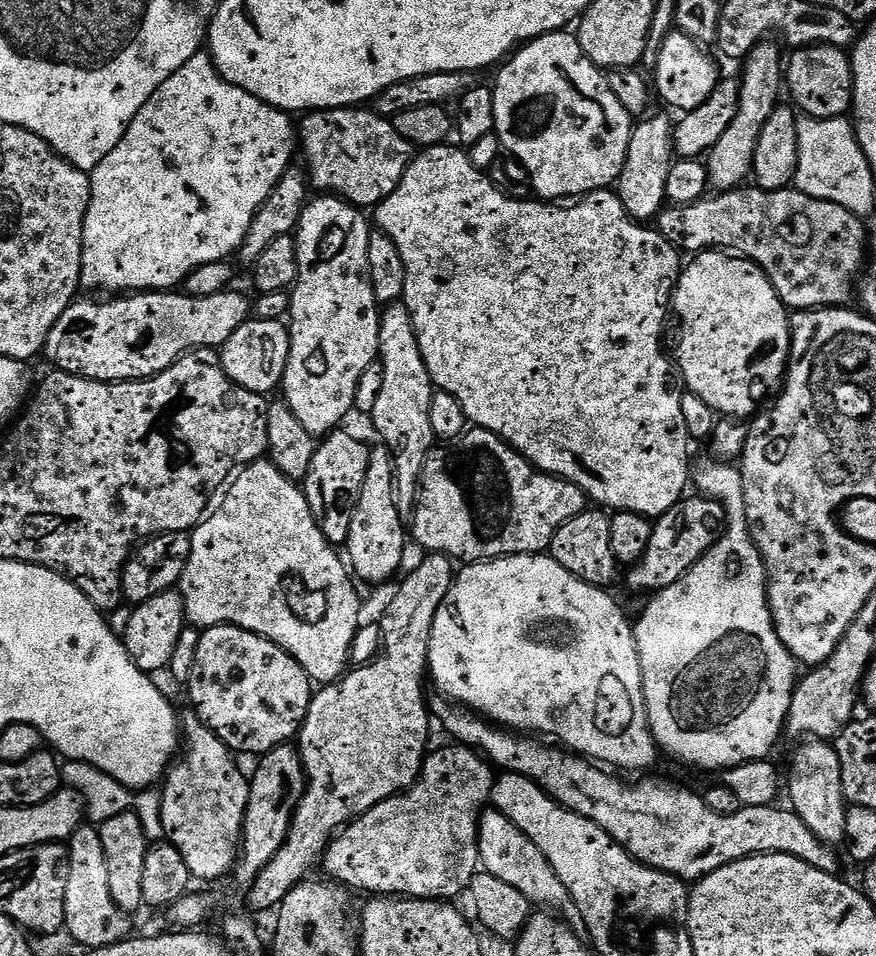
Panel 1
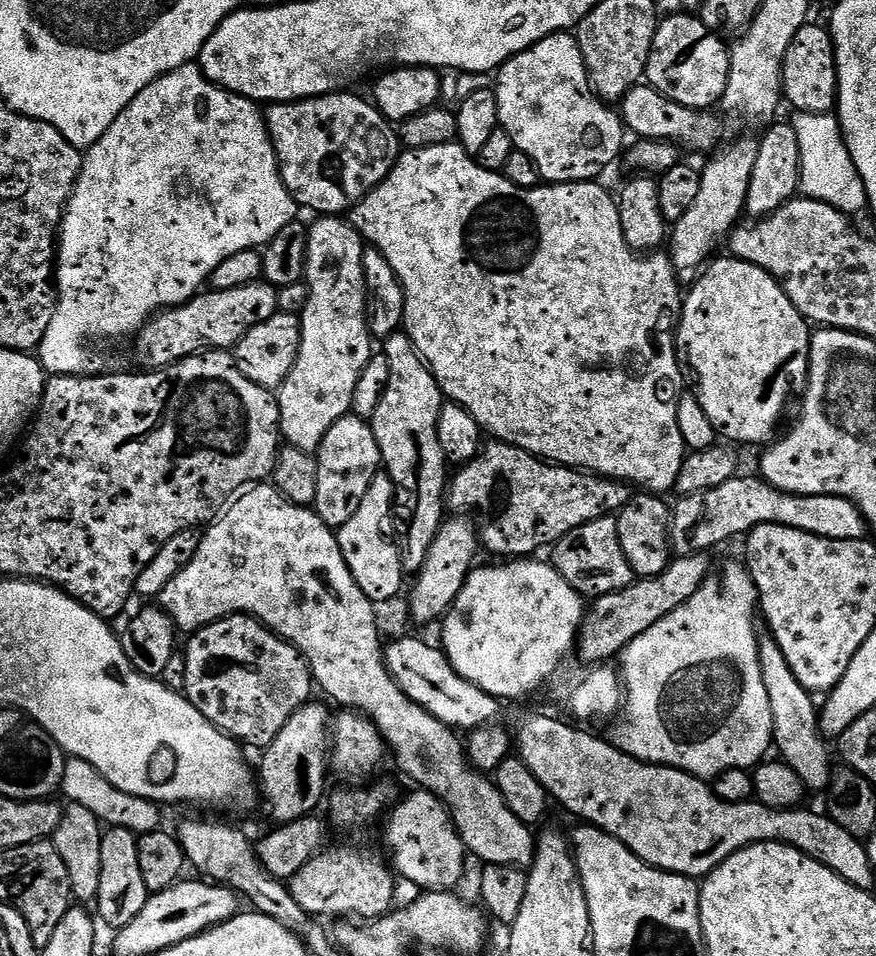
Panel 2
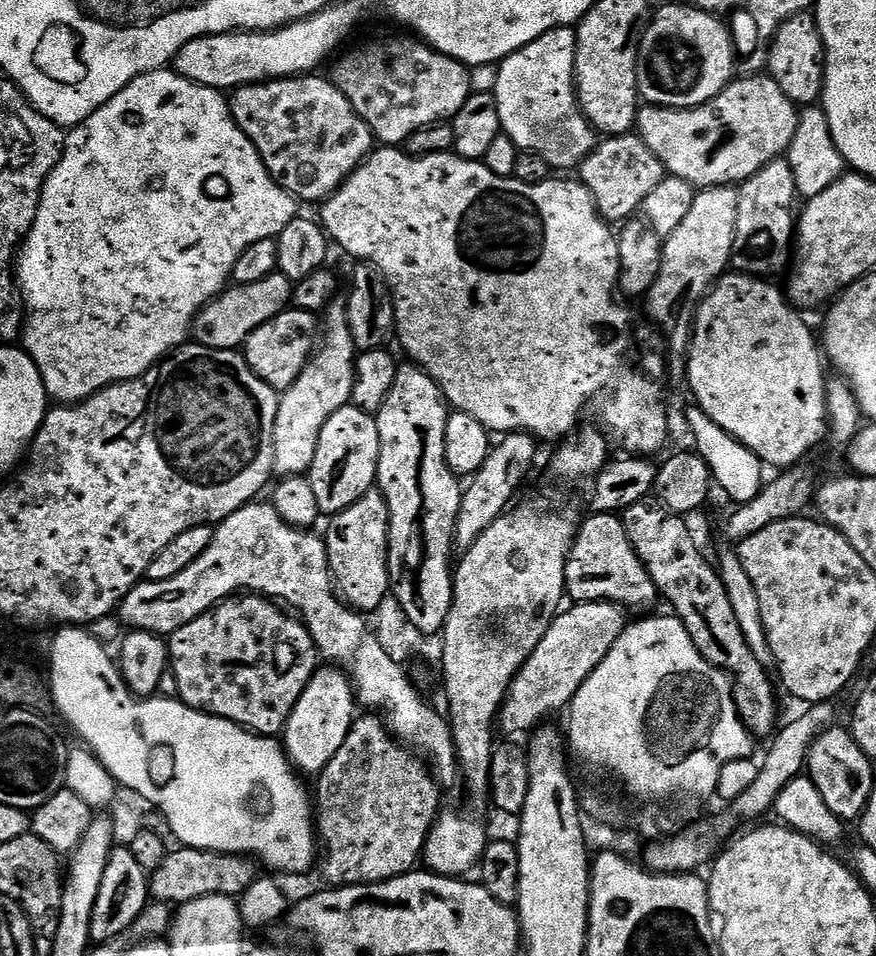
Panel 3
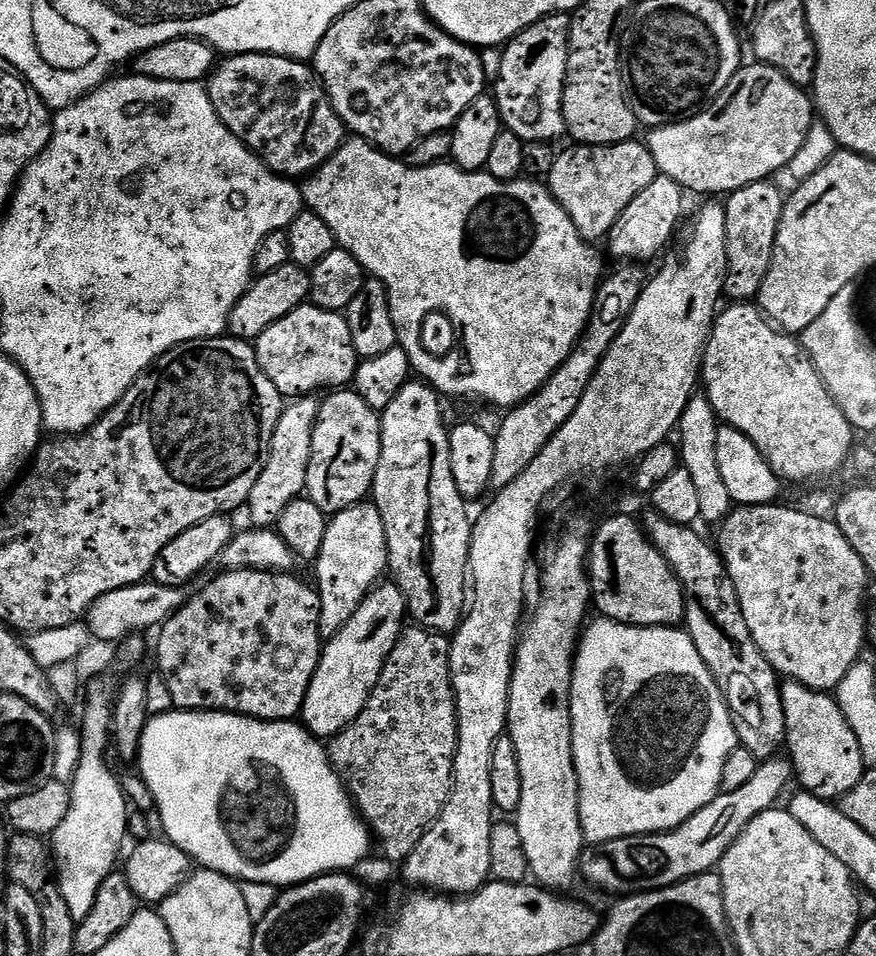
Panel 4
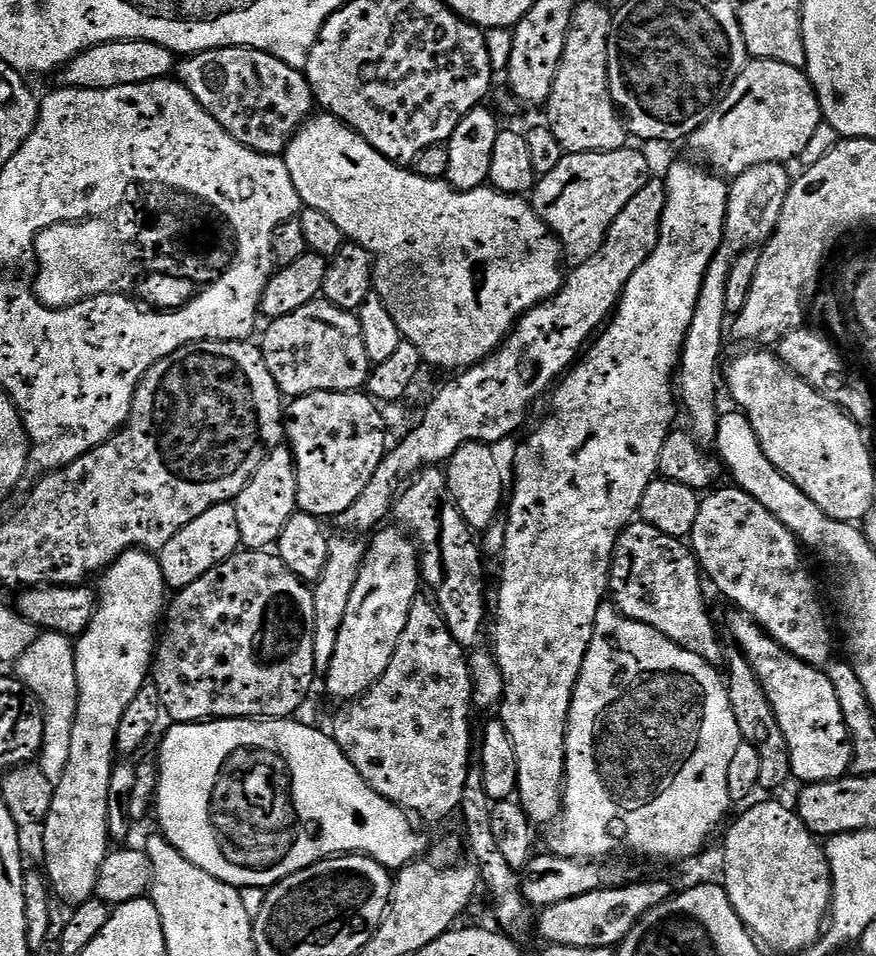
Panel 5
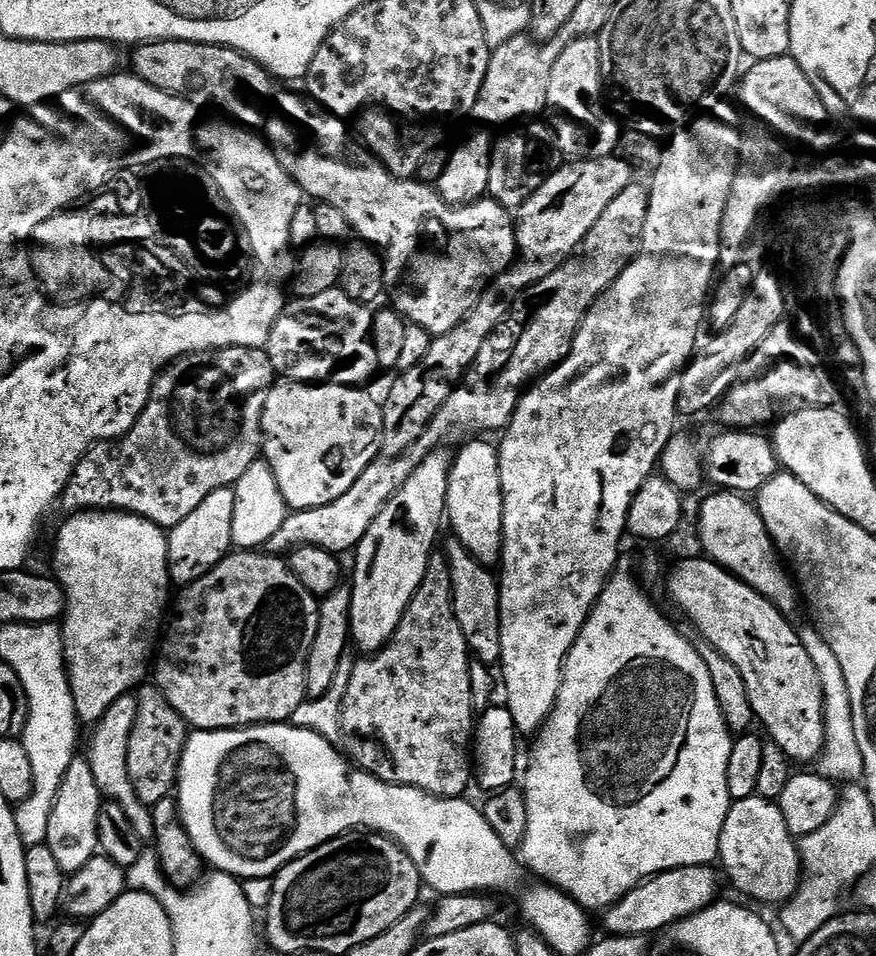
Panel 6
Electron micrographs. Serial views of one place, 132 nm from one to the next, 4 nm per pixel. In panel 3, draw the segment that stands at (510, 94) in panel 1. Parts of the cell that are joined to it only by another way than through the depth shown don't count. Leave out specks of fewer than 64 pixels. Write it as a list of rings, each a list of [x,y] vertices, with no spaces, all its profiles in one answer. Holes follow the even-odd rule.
[[[569,26],[566,28],[555,28],[546,34],[542,34],[534,42],[530,42],[525,48],[520,48],[514,54],[510,54],[506,59],[501,60],[497,70],[497,86],[494,91],[496,101],[498,102],[498,118],[500,119],[500,127],[503,135],[506,135],[515,142],[517,148],[521,152],[533,152],[538,154],[538,158],[546,158],[546,162],[554,170],[560,168],[575,169],[583,162],[587,156],[592,152],[598,143],[597,133],[594,131],[591,124],[589,124],[584,112],[580,108],[580,101],[576,98],[576,28]]]

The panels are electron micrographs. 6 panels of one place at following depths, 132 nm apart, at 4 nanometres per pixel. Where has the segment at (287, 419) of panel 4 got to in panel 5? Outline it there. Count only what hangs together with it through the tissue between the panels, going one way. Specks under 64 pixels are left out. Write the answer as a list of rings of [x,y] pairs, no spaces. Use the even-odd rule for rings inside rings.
[[[287,446],[278,447],[268,454],[250,482],[246,482],[244,489],[236,495],[234,503],[241,545],[248,550],[271,549],[286,527],[286,522],[290,522],[290,518],[298,510],[297,494],[296,459],[292,456],[292,449]]]

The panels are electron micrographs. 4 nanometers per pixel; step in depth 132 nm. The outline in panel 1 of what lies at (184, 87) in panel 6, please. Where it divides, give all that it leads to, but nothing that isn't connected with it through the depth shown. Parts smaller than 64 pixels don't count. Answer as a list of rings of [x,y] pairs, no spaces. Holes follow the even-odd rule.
[[[364,106],[325,108],[301,115],[298,148],[304,151],[302,164],[317,193],[339,196],[353,208],[372,210],[394,194],[414,159],[414,149],[394,130],[391,119],[366,109]]]

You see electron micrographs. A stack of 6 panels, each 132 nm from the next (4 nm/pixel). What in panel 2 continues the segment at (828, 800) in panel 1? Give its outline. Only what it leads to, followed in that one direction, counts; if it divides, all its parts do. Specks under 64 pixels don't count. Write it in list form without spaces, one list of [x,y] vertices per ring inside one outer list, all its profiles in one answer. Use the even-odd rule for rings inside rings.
[[[771,634],[760,636],[758,642],[758,662],[762,666],[762,683],[766,686],[766,694],[770,697],[770,714],[772,715],[772,739],[775,751],[780,751],[779,759],[794,770],[794,774],[803,782],[805,789],[823,793],[832,783],[834,763],[828,753],[829,741],[820,732],[818,704],[813,693],[807,692],[794,678],[794,670],[790,670],[790,662],[786,662],[786,654],[778,646]]]

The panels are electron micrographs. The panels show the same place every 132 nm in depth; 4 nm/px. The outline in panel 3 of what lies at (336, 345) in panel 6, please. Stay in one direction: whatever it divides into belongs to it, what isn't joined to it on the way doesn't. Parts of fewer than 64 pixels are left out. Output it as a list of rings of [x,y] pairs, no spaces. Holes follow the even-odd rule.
[[[292,306],[287,312],[278,314],[278,318],[270,318],[244,344],[242,355],[248,361],[250,370],[266,386],[270,386],[277,394],[283,394],[291,384],[302,374],[302,370],[307,366],[312,358],[312,353],[318,344],[318,320],[311,312],[303,312],[301,308]]]

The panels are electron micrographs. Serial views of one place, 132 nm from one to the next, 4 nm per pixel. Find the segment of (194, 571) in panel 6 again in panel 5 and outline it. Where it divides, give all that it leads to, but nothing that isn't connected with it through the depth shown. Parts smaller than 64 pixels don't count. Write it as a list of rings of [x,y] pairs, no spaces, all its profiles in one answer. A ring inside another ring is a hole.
[[[235,503],[214,506],[206,510],[206,514],[198,514],[190,526],[182,526],[182,530],[178,530],[178,534],[174,534],[174,538],[170,538],[170,542],[159,549],[158,559],[165,585],[172,590],[190,586],[190,582],[198,582],[206,570],[214,570],[214,566],[241,551],[241,548]]]

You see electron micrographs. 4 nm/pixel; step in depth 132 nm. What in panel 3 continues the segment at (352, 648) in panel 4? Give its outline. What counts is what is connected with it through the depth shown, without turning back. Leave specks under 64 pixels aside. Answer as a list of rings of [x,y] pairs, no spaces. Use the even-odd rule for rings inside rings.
[[[335,666],[317,667],[306,690],[302,690],[302,698],[298,698],[298,706],[294,706],[288,725],[282,733],[288,761],[297,773],[318,774],[328,765],[330,758],[338,754],[342,742],[346,742],[346,734],[350,734],[352,721],[357,719],[356,708],[358,709],[356,689],[348,673]]]

